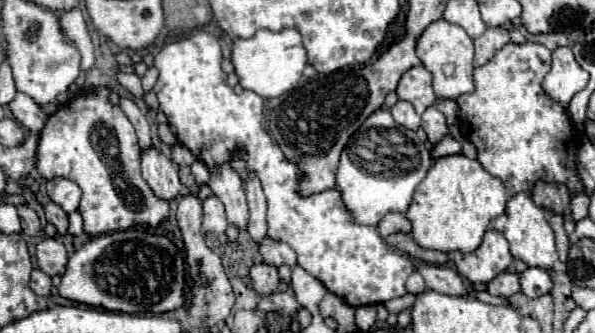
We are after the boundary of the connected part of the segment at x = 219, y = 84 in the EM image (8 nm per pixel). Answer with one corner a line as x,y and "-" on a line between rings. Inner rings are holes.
195,31
189,37
167,43
155,55
153,65
159,69
159,81
153,91
157,93
159,109
167,115
169,127
179,143
207,167
229,161
243,179
249,169
257,171
269,207
267,235
287,243
297,253
297,263
343,301
361,307
407,295
405,281
415,271
413,261
389,247
377,233
377,227
357,225
353,215
345,209
337,189
307,199
299,197
297,185
301,169
283,159
279,145
261,127
263,99
257,93
237,95
227,85
227,73
221,63
223,53
219,39
207,31
-
241,149
247,151
247,161
241,159

